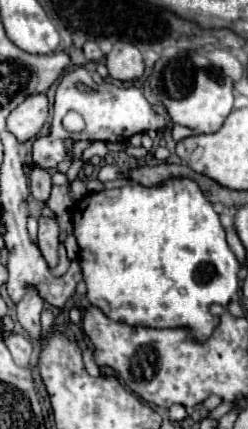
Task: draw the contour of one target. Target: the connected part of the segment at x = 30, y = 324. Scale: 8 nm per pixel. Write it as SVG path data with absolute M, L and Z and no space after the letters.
M36 291L26 293L26 297L16 305L18 311L18 323L24 327L28 337L32 341L42 339L42 325L40 325L40 313L44 309L44 301Z

